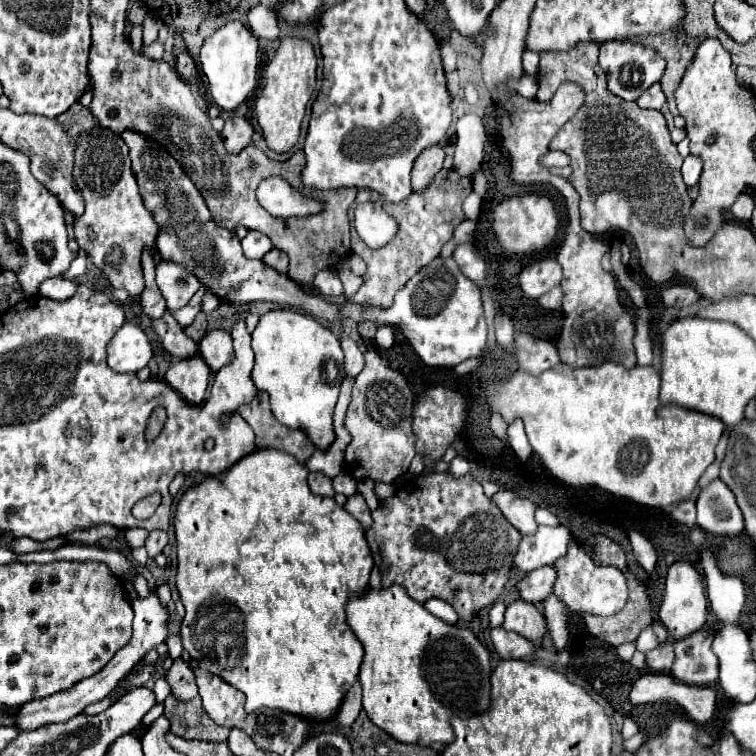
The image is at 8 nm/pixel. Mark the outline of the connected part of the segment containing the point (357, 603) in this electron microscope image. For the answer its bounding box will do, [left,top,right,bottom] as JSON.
[347,586,491,746]

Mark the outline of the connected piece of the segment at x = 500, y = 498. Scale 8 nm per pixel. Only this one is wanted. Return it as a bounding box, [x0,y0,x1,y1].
[491,490,535,532]

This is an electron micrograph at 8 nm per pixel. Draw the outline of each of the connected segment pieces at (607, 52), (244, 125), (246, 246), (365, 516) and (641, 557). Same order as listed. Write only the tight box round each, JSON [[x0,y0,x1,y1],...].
[[599,40,665,100],[221,116,253,154],[241,230,273,258],[343,494,371,528],[629,532,657,572]]

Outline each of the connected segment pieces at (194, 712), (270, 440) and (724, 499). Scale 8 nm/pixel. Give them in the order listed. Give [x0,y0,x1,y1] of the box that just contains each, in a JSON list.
[[163,696,231,742],[239,392,315,464],[697,478,743,534]]

